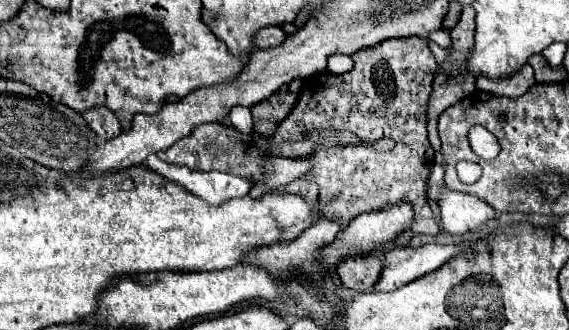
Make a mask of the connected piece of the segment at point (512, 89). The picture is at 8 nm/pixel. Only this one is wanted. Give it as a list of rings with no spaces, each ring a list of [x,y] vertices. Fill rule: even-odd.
[[[527,64],[527,66],[523,66],[523,70],[511,74],[511,78],[499,78],[499,82],[477,80],[477,90],[485,90],[485,92],[491,92],[491,94],[497,94],[497,96],[519,98],[533,84],[535,84],[533,68]]]

